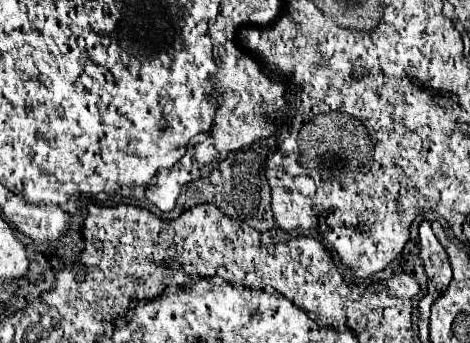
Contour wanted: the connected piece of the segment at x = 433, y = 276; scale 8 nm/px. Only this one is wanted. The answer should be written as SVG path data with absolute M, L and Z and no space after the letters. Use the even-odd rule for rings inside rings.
M428 220L420 224L420 258L424 262L428 274L428 290L430 292L444 292L448 282L452 282L452 268L448 262L448 254L444 246L438 242L432 226Z

